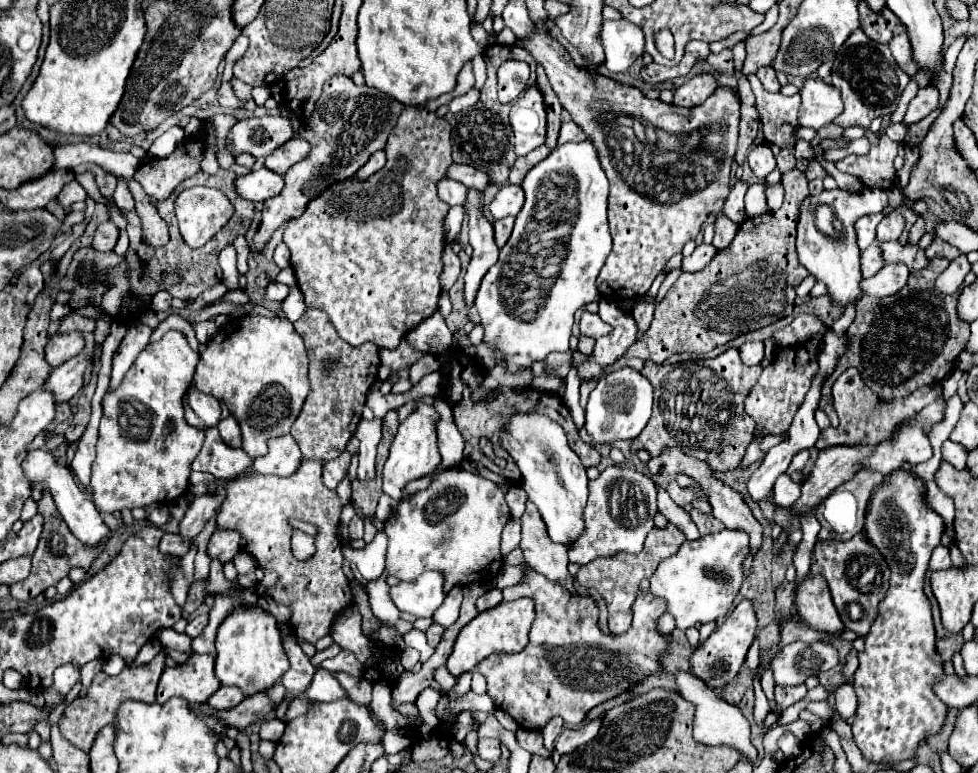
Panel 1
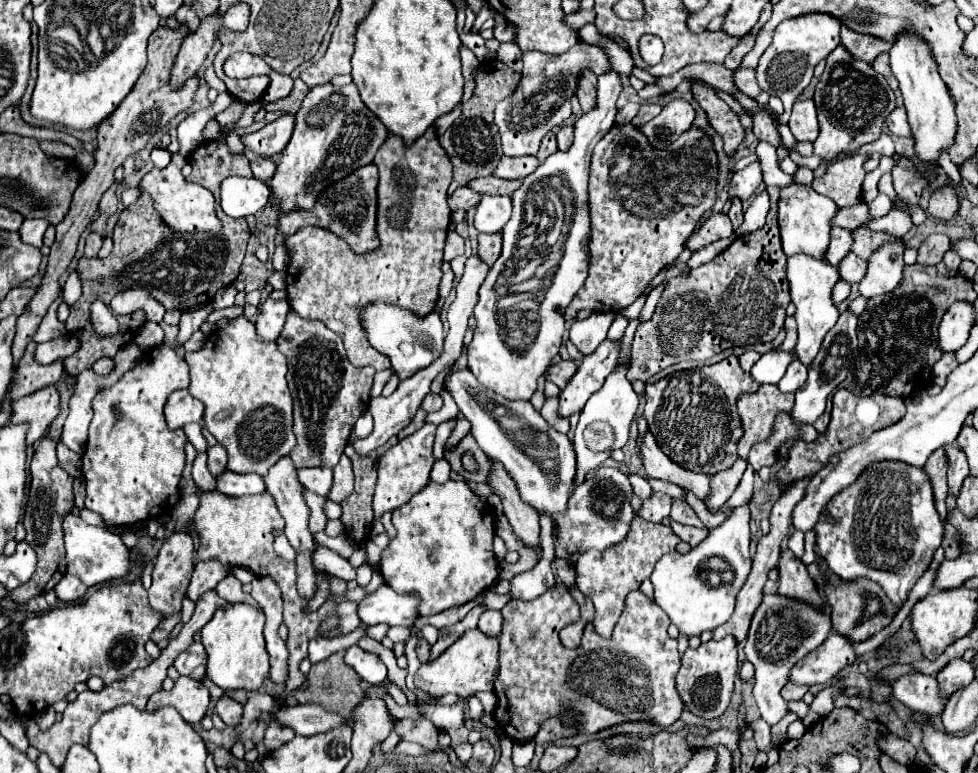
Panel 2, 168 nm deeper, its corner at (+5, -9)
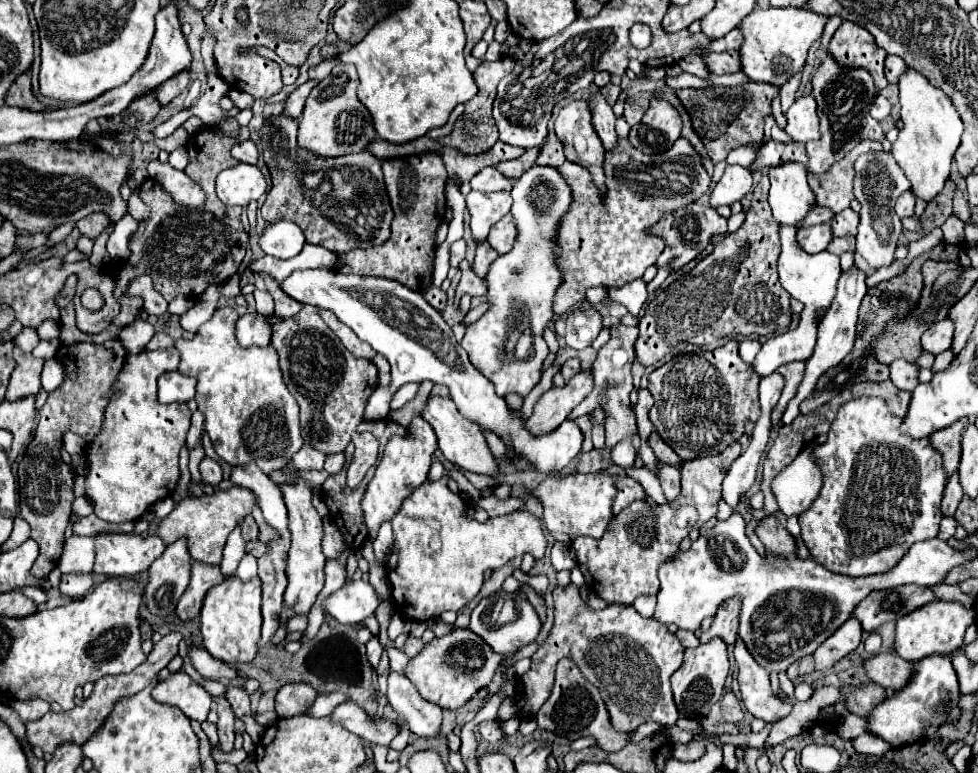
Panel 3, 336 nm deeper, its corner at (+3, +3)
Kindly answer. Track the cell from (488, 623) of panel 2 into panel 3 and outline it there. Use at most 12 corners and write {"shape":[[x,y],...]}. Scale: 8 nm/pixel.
{"shape":[[491,598],[471,612],[467,628],[493,652],[509,656],[535,642],[541,622],[531,602],[517,602],[517,618],[491,626]]}

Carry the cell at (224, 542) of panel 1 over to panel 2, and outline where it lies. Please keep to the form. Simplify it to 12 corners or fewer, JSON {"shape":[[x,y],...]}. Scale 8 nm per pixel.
{"shape":[[221,560],[197,562],[187,596],[197,598],[227,576]]}

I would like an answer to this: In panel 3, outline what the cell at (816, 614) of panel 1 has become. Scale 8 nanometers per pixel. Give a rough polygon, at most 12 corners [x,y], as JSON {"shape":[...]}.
{"shape":[[773,514],[757,522],[755,534],[769,552],[795,556],[793,536]]}

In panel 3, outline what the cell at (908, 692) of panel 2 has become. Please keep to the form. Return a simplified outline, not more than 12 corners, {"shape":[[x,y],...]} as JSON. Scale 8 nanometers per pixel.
{"shape":[[893,652],[863,660],[871,682],[899,690],[915,664]]}

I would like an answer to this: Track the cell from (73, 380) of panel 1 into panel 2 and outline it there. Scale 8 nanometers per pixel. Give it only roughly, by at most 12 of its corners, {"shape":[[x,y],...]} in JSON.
{"shape":[[45,386],[13,402],[11,422],[29,422],[27,444],[61,414],[59,388]]}

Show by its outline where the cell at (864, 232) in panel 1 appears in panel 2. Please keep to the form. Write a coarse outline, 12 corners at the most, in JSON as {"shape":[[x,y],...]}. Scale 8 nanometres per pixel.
{"shape":[[831,230],[827,262],[837,266],[851,252],[853,232]]}

